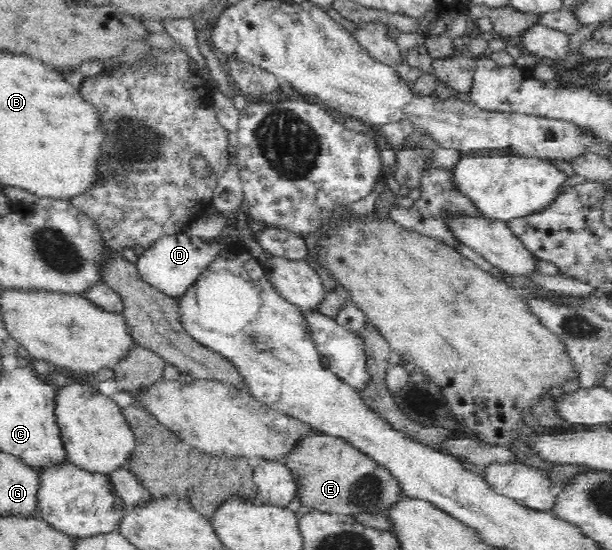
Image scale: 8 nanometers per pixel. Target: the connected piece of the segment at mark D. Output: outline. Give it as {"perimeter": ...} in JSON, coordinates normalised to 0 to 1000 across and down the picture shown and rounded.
{"perimeter":[[[299,420],[252,438],[235,453],[221,480],[229,502],[242,518],[292,545],[306,533],[306,525],[315,524],[324,515],[325,504],[358,467],[361,453],[364,453],[364,442],[356,435],[335,435]]]}

